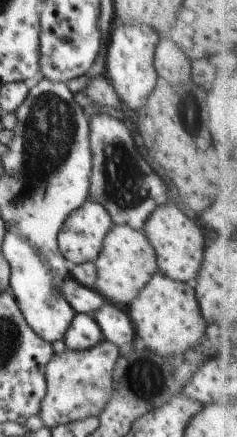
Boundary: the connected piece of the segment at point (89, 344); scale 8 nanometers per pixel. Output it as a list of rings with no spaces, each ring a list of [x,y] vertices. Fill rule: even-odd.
[[[75,313],[75,318],[64,336],[66,348],[74,351],[89,350],[105,340],[92,315],[81,313]]]

